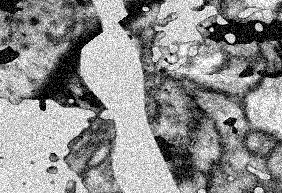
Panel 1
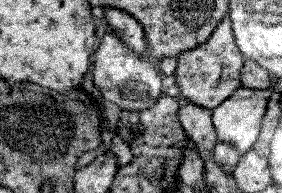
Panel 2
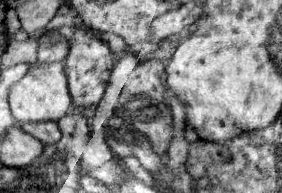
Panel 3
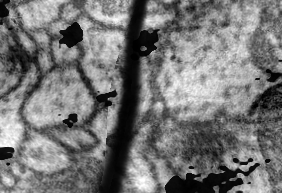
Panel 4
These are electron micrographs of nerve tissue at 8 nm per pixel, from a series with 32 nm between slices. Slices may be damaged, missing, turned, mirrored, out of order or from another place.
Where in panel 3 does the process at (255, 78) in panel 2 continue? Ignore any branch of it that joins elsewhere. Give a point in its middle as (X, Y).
(52, 47)

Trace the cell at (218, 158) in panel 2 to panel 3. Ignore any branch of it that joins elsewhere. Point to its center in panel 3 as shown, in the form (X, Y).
(48, 132)

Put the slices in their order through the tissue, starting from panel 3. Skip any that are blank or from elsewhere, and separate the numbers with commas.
3, 4, 1, 2

